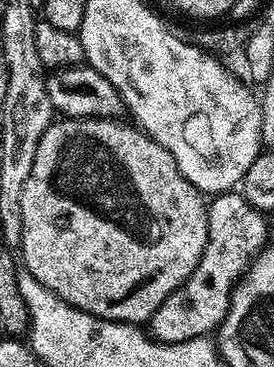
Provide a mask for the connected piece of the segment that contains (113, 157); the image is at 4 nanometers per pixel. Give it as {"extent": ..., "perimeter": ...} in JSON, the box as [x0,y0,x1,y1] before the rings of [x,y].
{"extent":[21,117,209,325],"perimeter":[[[63,117],[63,118],[60,118],[60,119],[59,119],[59,120],[58,120],[58,121],[55,121],[55,122],[52,122],[52,124],[51,124],[51,126],[50,126],[50,127],[49,127],[49,128],[48,128],[48,130],[47,130],[47,131],[46,131],[46,132],[45,132],[45,133],[44,133],[44,135],[43,135],[43,136],[42,136],[42,137],[41,137],[41,139],[40,139],[40,144],[39,144],[39,145],[37,145],[37,155],[36,155],[36,156],[35,156],[35,158],[34,158],[34,162],[33,162],[33,169],[31,169],[31,170],[30,170],[30,172],[29,172],[29,177],[28,177],[28,180],[27,180],[27,181],[25,181],[25,185],[24,185],[24,188],[23,188],[23,190],[22,190],[22,192],[21,192],[21,225],[22,225],[22,226],[23,226],[23,242],[22,242],[22,248],[21,248],[21,255],[23,255],[23,259],[21,259],[21,263],[22,263],[22,266],[24,266],[24,267],[27,267],[27,268],[28,268],[28,269],[29,269],[29,273],[33,273],[33,277],[37,277],[37,281],[41,281],[41,285],[45,285],[45,289],[49,289],[49,290],[50,290],[50,291],[52,291],[52,292],[53,292],[53,293],[57,293],[57,297],[61,297],[61,301],[65,301],[65,302],[66,302],[66,303],[68,303],[68,304],[69,304],[69,305],[73,305],[73,306],[74,306],[74,307],[76,307],[76,308],[77,308],[77,309],[81,309],[81,310],[82,310],[82,311],[84,311],[84,312],[85,312],[85,313],[89,313],[89,314],[90,314],[90,315],[96,315],[96,316],[97,316],[97,317],[101,317],[101,318],[102,318],[102,319],[111,319],[111,320],[112,320],[112,321],[113,321],[113,322],[114,322],[114,323],[134,323],[134,324],[136,324],[136,325],[143,325],[143,324],[146,324],[146,323],[147,323],[147,322],[148,322],[148,321],[149,321],[149,320],[151,320],[151,318],[152,318],[152,317],[153,317],[153,313],[157,313],[157,309],[158,309],[158,308],[159,308],[159,307],[160,307],[160,306],[161,306],[161,304],[163,304],[163,302],[164,302],[164,301],[165,301],[165,297],[169,297],[169,296],[170,296],[170,295],[171,295],[171,294],[173,294],[173,293],[174,293],[174,291],[175,291],[175,290],[176,290],[176,289],[178,289],[178,287],[180,287],[180,285],[182,285],[182,283],[183,283],[183,282],[184,282],[184,281],[186,281],[186,279],[187,279],[187,278],[188,278],[188,277],[189,277],[189,273],[193,273],[193,269],[197,269],[197,261],[201,261],[201,253],[202,253],[202,252],[203,252],[203,250],[204,250],[204,249],[205,249],[205,245],[206,245],[206,244],[207,244],[207,209],[208,209],[208,206],[209,206],[209,203],[208,203],[208,200],[207,200],[207,199],[206,199],[206,198],[205,198],[205,195],[204,195],[204,192],[201,192],[201,191],[198,191],[198,190],[197,190],[197,188],[195,188],[195,186],[193,186],[193,185],[192,185],[192,184],[191,184],[191,182],[190,182],[190,181],[188,181],[188,179],[186,179],[186,178],[185,178],[185,176],[184,176],[184,175],[183,175],[183,174],[182,174],[182,173],[181,173],[181,169],[177,169],[177,161],[173,161],[173,157],[172,157],[172,156],[171,156],[171,155],[170,155],[170,154],[169,154],[169,153],[168,153],[168,152],[167,152],[167,150],[166,150],[166,149],[165,149],[165,148],[163,148],[163,147],[162,147],[162,145],[160,145],[160,144],[159,144],[159,142],[158,142],[158,141],[157,141],[157,140],[155,140],[155,139],[153,139],[153,138],[151,138],[151,136],[150,136],[150,135],[148,135],[148,134],[146,134],[146,133],[144,133],[144,132],[143,132],[143,131],[142,131],[142,130],[140,130],[140,128],[139,128],[139,127],[138,127],[138,126],[135,126],[135,125],[130,125],[130,126],[131,126],[131,127],[126,127],[126,125],[125,125],[125,124],[123,124],[123,123],[119,123],[119,122],[123,122],[123,121],[116,121],[116,120],[115,120],[115,119],[69,119],[69,118],[66,118],[66,117]]]}

